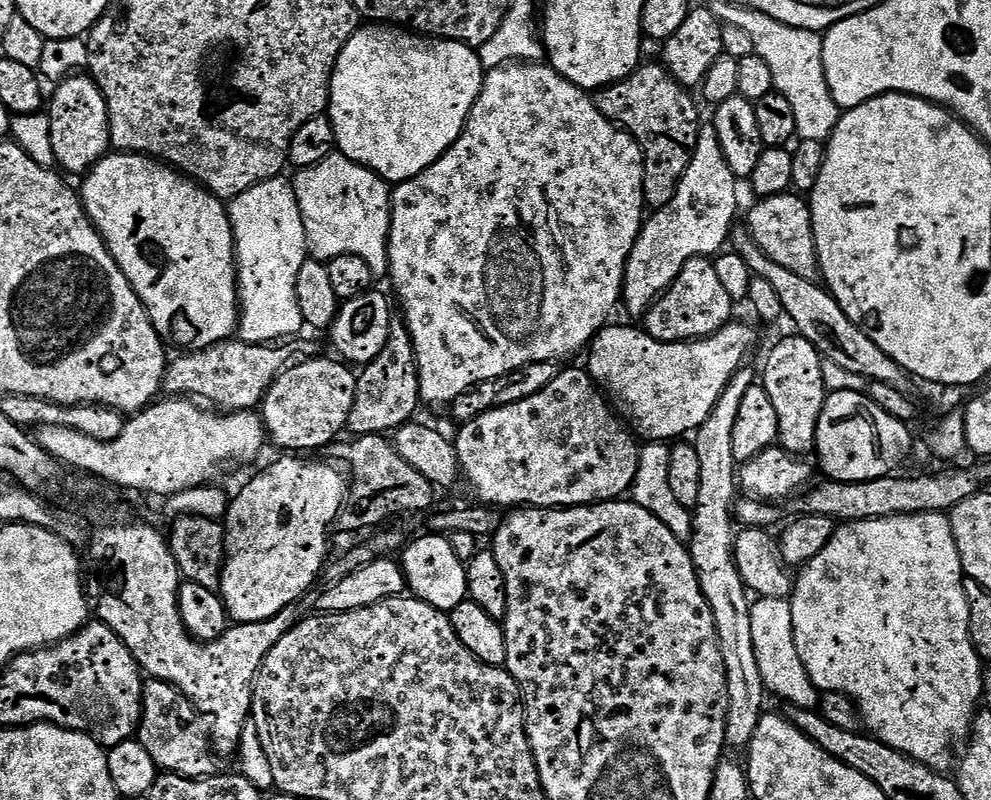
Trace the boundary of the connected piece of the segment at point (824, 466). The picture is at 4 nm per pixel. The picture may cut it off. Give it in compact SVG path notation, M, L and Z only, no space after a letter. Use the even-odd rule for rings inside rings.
M828 392L824 397L822 414L818 418L818 430L814 445L815 455L820 455L820 468L827 479L838 482L870 482L874 478L893 475L896 468L912 452L912 432L907 423L882 410L864 392Z

